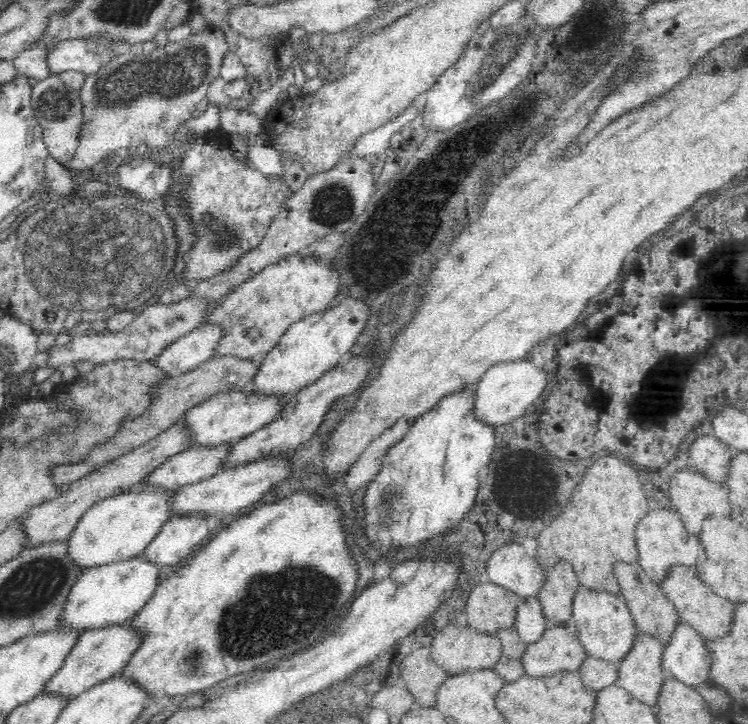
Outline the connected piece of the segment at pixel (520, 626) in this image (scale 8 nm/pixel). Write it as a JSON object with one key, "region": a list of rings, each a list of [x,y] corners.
{"region":[[[536,596],[523,598],[516,609],[513,628],[526,643],[537,641],[541,632],[549,625],[539,599]]]}

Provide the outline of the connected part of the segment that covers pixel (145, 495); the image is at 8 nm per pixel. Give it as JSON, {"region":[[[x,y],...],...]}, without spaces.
{"region":[[[138,484],[132,485],[126,492],[94,504],[80,517],[67,538],[67,560],[75,568],[83,570],[140,556],[159,531],[162,523],[169,518],[167,502],[173,492],[163,492],[163,490],[164,488],[143,488]]]}

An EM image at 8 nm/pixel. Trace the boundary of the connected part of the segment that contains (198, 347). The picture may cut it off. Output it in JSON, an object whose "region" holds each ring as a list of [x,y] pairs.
{"region":[[[213,324],[194,328],[192,332],[168,343],[154,358],[153,365],[168,377],[197,367],[214,356],[213,348],[222,338],[222,331]]]}

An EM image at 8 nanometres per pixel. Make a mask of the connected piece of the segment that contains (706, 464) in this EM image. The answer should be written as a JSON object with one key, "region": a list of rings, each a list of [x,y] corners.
{"region":[[[710,431],[702,438],[696,438],[688,446],[689,465],[704,472],[722,472],[728,468],[732,451],[730,447],[718,439]]]}

